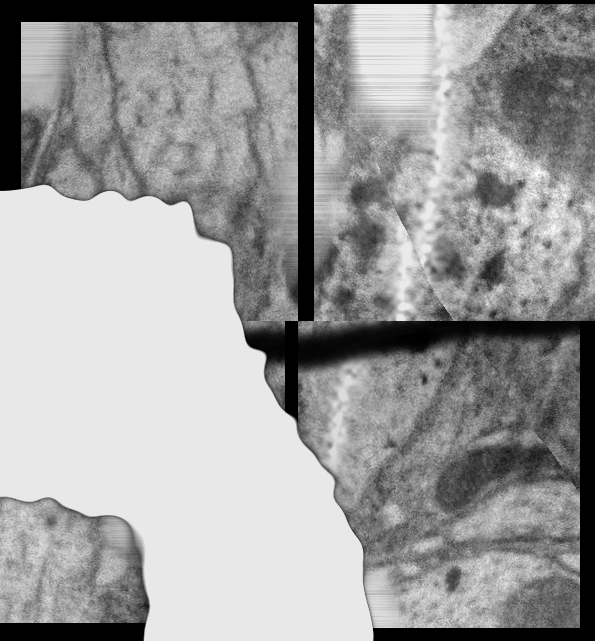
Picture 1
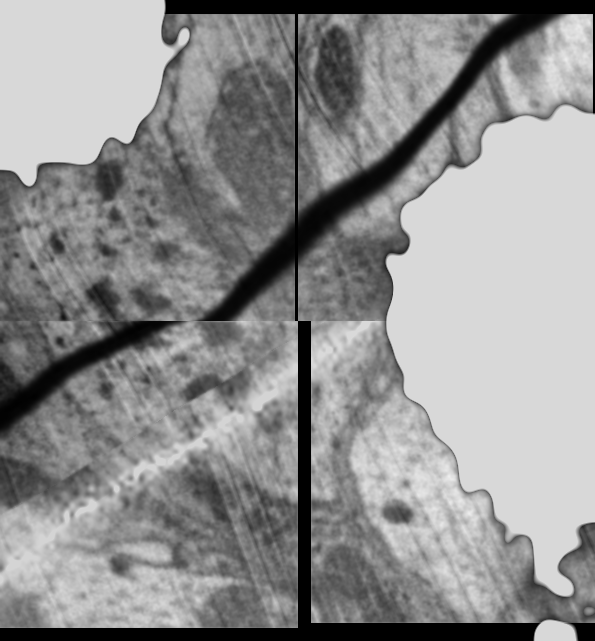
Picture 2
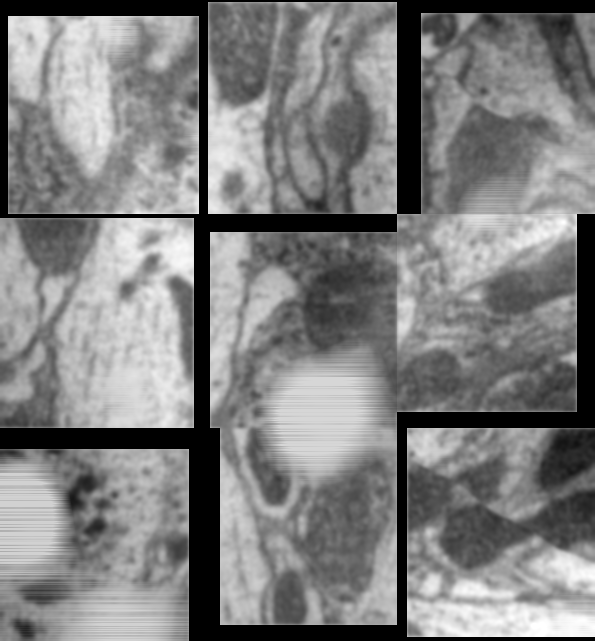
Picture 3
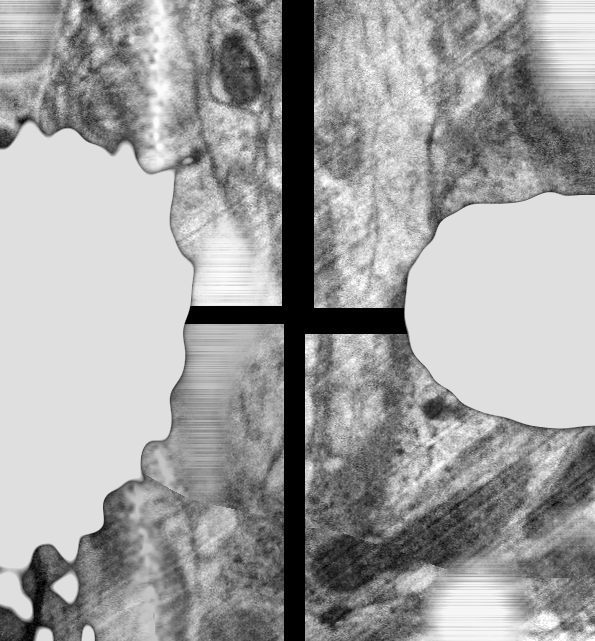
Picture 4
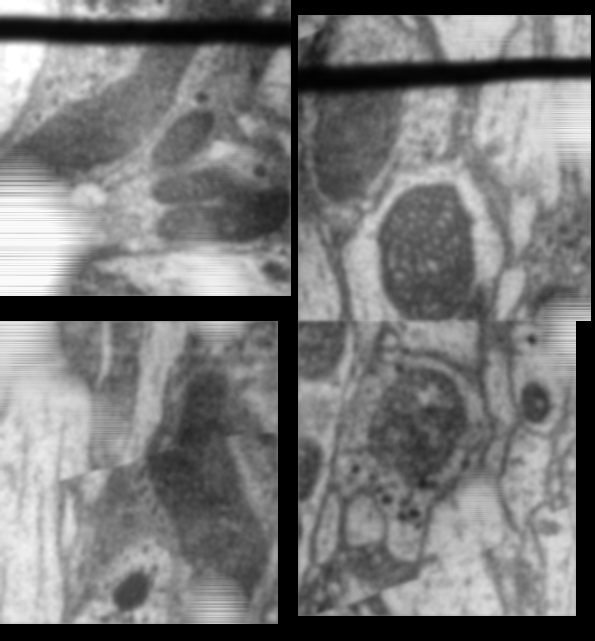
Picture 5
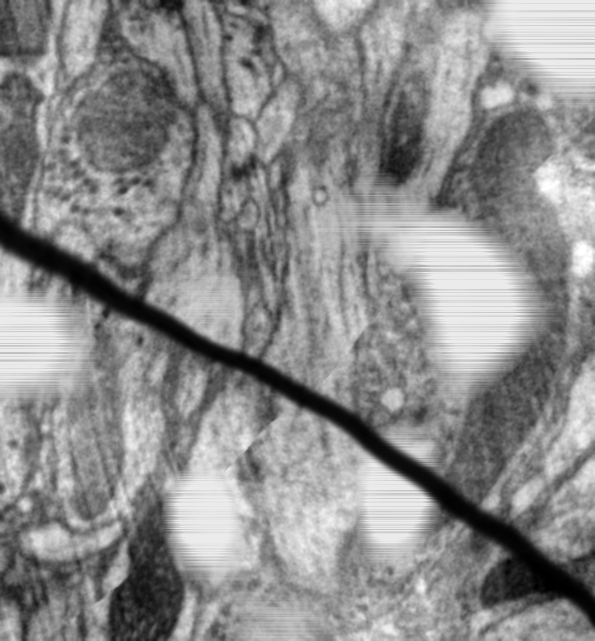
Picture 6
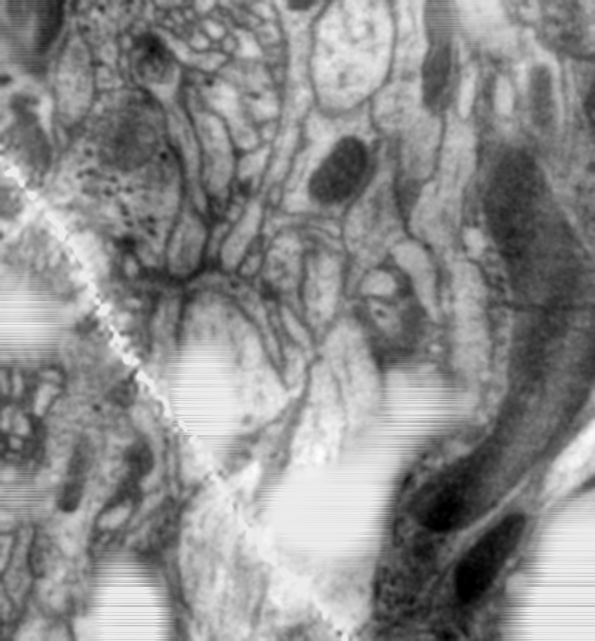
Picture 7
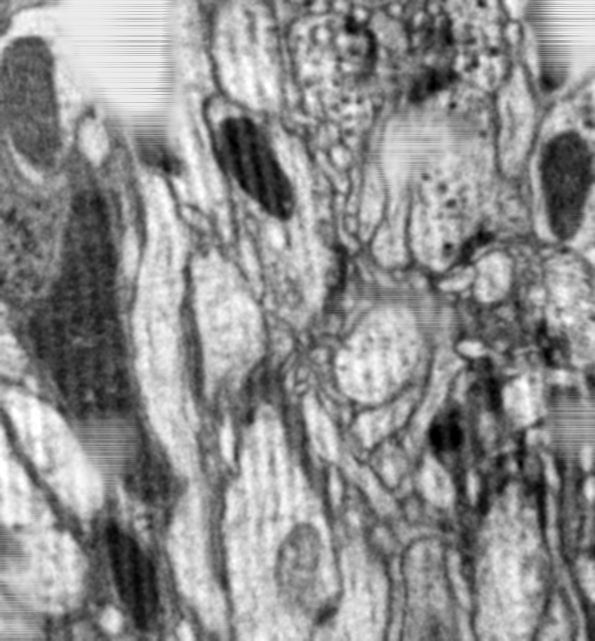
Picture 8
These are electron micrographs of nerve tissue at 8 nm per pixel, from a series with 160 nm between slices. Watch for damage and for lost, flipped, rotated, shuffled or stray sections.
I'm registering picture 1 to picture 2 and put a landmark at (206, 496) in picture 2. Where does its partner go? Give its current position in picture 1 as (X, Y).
(383, 517)

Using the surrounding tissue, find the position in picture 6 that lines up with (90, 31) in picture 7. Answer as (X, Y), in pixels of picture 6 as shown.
(95, 4)

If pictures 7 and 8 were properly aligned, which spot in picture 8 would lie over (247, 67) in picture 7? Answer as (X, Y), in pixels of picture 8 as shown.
(331, 31)

